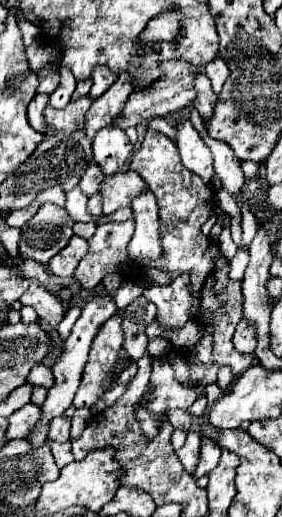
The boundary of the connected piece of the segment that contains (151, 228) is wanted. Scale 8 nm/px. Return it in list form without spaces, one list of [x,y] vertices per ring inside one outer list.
[[[144,192],[130,204],[136,220],[136,232],[130,240],[130,258],[146,264],[150,258],[160,258],[162,246],[158,238],[158,204],[154,194]]]

